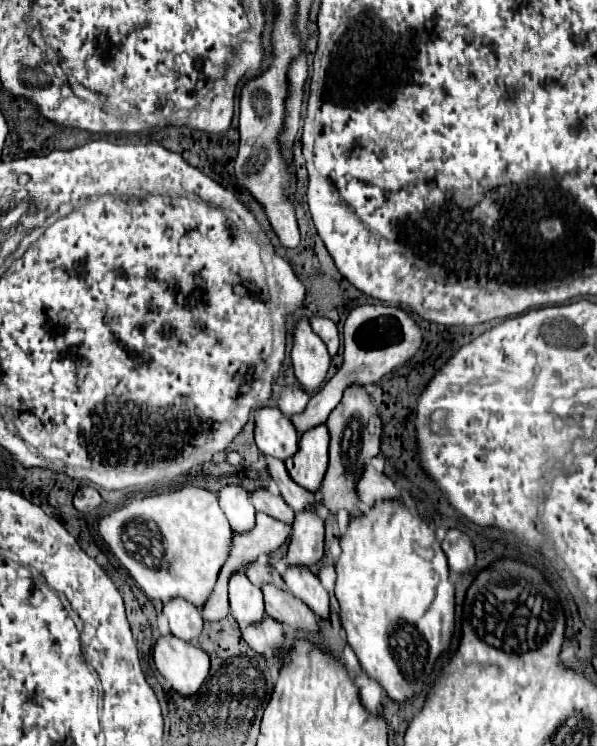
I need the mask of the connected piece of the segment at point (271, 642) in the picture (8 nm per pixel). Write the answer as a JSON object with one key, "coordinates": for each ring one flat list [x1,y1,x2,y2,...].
{"coordinates":[[263,616,263,620,257,624,243,626,241,636,259,654,263,654,267,646,271,646,273,650,279,650,283,644,283,628,277,620,273,620,269,616]]}

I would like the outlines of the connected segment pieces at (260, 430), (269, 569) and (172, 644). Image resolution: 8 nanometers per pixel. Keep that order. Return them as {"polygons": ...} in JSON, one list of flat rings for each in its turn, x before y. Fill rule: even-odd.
{"polygons":[[[265,406,255,410,255,442,261,454,287,460,297,452,299,436,277,406]],[[263,560,249,562,249,564,245,566,245,574,247,574,247,578,249,578,253,584,257,584,257,586,261,586,263,582,271,582,271,584,275,584,275,586,285,588,281,574,279,574,271,564,267,564,267,562,263,562]],[[173,634,157,638,153,660,157,670,169,680,171,688,183,696,197,694,209,674,207,652]]]}

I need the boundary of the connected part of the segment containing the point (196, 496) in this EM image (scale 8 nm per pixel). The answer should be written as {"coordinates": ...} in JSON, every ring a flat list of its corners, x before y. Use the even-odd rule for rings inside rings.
{"coordinates":[[183,486,179,490,133,498,125,506,101,516,99,534,149,600,165,602,181,596,203,608,215,586,215,576,227,558,233,530,219,508,215,492,199,486]]}

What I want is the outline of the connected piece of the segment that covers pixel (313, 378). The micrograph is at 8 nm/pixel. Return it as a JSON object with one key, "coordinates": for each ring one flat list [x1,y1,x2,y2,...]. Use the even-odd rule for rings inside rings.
{"coordinates":[[307,318,297,320,293,326,291,360,295,366,295,376,305,390,321,386,327,376,331,356,323,340,311,330]]}

